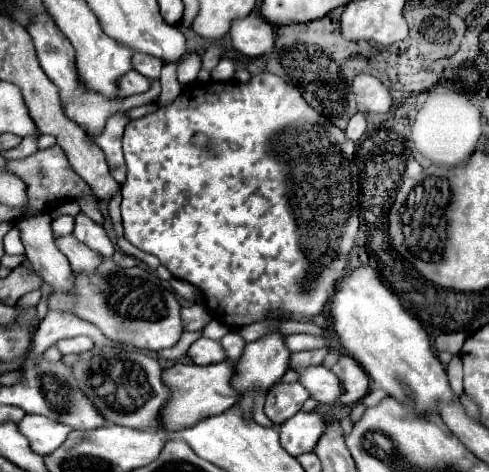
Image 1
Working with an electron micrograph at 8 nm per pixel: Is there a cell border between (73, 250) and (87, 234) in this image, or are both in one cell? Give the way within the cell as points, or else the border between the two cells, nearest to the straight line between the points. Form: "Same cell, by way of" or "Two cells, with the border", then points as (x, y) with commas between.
Two cells, with the border (73, 233), (82, 244), (97, 252), (101, 257)

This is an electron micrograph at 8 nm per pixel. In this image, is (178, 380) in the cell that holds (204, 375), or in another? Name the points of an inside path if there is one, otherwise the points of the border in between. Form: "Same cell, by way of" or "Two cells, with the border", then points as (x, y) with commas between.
Same cell, by way of (196, 371)

